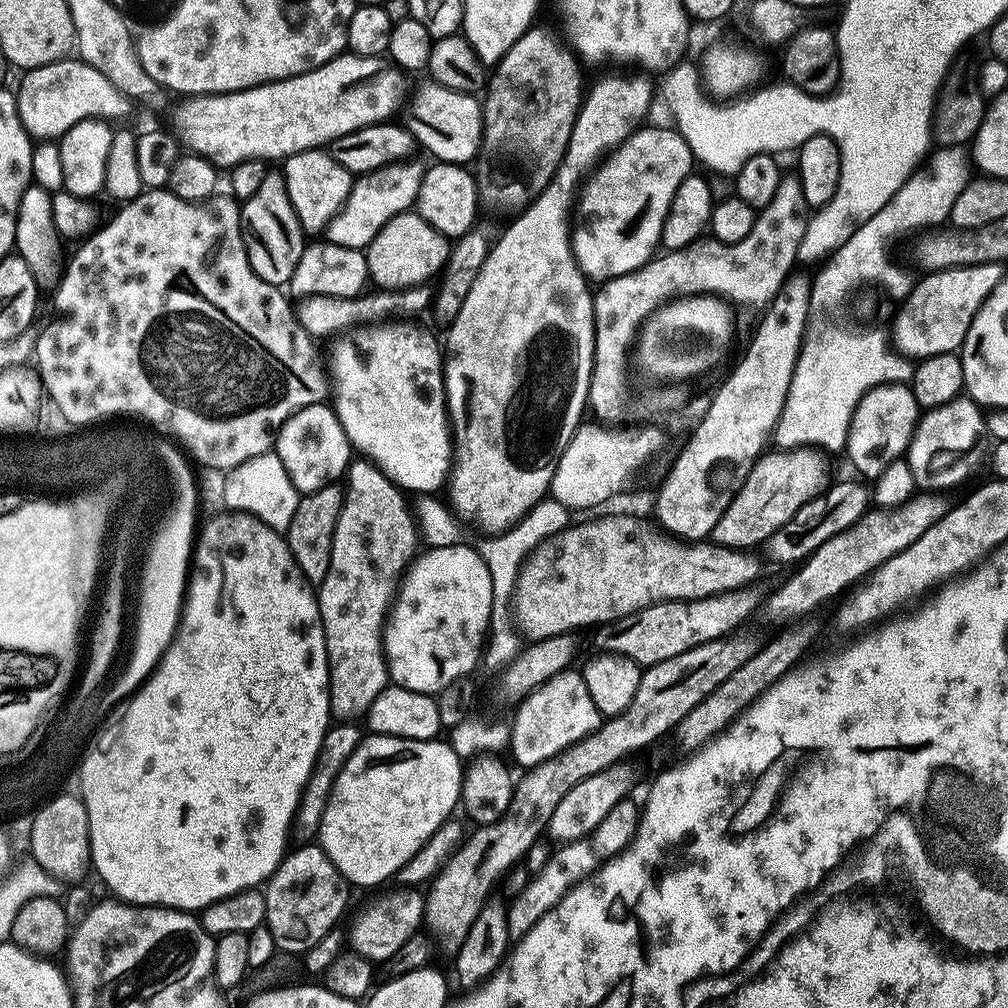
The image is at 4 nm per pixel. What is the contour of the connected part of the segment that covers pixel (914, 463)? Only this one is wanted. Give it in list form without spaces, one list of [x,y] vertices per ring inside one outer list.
[[[958,395],[942,406],[927,409],[916,422],[906,453],[915,487],[920,490],[944,490],[940,488],[952,488],[962,483],[964,476],[975,470],[980,460],[976,451],[983,446],[987,436],[985,413],[981,405],[967,395]]]

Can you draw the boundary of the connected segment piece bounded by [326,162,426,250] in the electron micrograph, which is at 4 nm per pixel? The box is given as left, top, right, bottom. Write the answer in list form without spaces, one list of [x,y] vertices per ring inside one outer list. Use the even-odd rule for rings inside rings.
[[[401,162],[387,164],[373,172],[357,175],[352,181],[352,189],[338,214],[329,222],[326,229],[327,243],[351,248],[367,249],[368,244],[398,214],[409,211],[415,205],[416,195],[422,186],[425,165]]]

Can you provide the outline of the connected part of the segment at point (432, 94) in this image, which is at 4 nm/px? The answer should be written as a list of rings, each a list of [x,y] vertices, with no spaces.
[[[427,82],[411,97],[412,116],[417,120],[416,125],[411,125],[412,139],[436,156],[437,161],[446,164],[467,165],[467,160],[472,160],[482,152],[484,142],[484,110],[481,101],[475,95],[467,92],[455,92],[444,88],[441,84]]]

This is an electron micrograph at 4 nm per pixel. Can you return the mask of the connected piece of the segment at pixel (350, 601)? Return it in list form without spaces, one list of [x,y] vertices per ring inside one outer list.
[[[353,459],[346,473],[346,487],[334,542],[330,550],[330,570],[318,585],[320,617],[328,655],[328,710],[337,721],[356,722],[367,713],[383,688],[389,687],[388,661],[384,658],[384,626],[390,605],[406,569],[417,555],[418,531],[413,509],[405,493],[397,488],[371,460]]]

